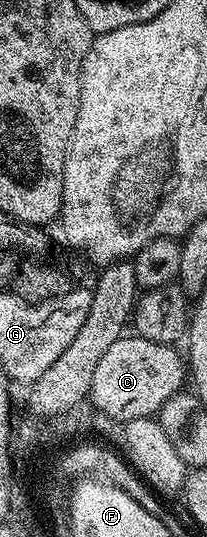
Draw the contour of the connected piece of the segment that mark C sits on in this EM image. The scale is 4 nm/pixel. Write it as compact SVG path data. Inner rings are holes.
M121 336L117 342L110 344L110 348L106 348L106 352L98 364L98 369L94 371L94 380L90 380L90 392L88 393L88 398L95 407L95 413L110 416L117 424L159 415L166 400L170 400L185 389L188 376L187 367L182 361L181 351L179 354L175 345L155 343L153 340L137 336L128 337Z

